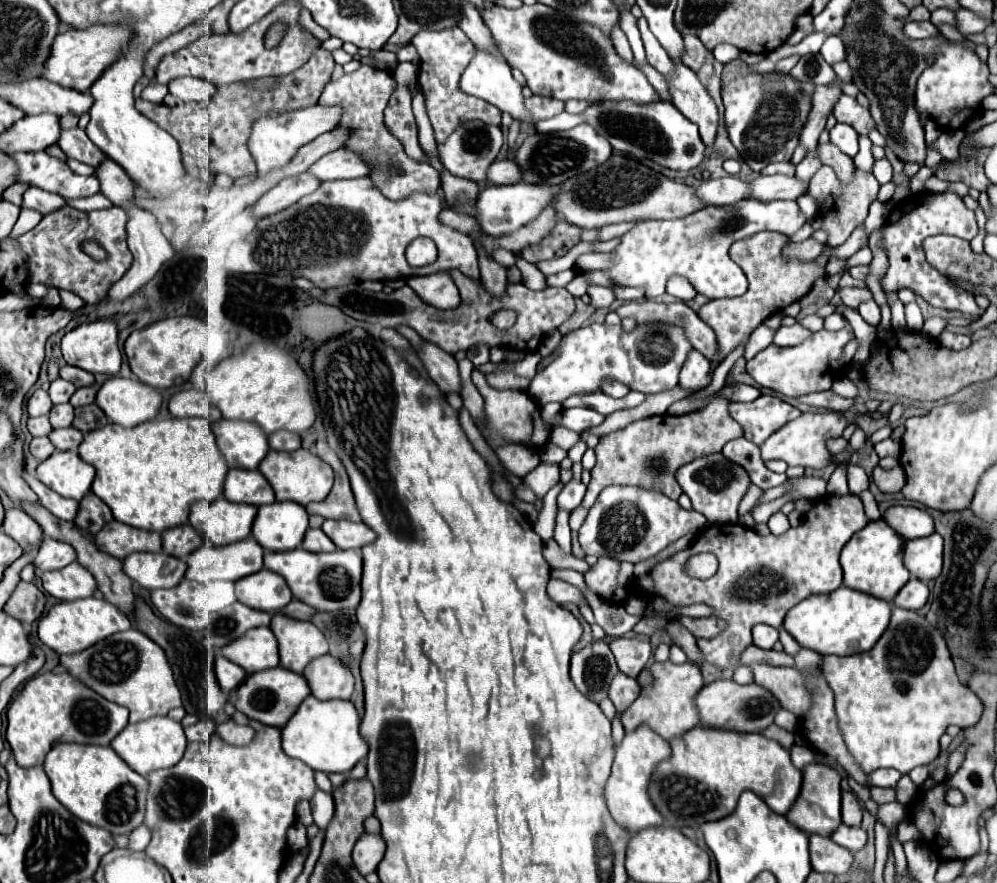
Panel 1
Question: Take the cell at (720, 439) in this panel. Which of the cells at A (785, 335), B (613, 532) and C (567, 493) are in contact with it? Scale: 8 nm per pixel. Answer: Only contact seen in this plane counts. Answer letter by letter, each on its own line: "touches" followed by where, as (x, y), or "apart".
A: apart
B: touches (625, 485)
C: touches (582, 500)

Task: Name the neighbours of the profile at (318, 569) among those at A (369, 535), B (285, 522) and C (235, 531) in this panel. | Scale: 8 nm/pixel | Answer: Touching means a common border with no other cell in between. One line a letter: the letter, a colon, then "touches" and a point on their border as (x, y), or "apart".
A: touches (348, 548)
B: touches (282, 550)
C: apart

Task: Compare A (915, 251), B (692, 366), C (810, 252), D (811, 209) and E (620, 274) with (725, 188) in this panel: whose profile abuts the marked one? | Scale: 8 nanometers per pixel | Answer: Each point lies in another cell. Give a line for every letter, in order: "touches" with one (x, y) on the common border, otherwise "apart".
A: apart
B: apart
C: apart
D: apart
E: touches (727, 204)

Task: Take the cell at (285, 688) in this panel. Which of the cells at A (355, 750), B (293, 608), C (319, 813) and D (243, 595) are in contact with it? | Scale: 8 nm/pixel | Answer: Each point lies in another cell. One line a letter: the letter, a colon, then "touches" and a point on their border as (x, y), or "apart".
A: touches (294, 711)
B: apart
C: apart
D: apart

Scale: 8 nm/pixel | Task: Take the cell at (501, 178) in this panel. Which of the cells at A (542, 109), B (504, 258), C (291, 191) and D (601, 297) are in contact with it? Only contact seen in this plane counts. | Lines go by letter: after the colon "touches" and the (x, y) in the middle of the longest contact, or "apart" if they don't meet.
A: apart
B: apart
C: apart
D: apart

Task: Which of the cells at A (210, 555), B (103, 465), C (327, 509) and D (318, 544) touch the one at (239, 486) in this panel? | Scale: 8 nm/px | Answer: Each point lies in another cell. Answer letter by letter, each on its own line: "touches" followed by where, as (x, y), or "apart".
A: apart
B: touches (224, 481)
C: apart
D: apart

